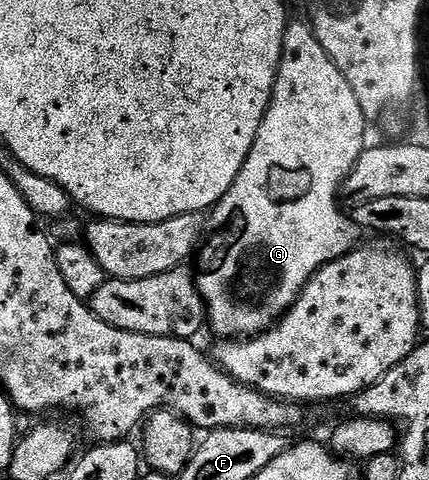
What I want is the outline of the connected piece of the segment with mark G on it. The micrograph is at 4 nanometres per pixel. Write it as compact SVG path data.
M302 22L302 24L287 23L284 46L282 47L282 64L278 68L278 77L274 83L274 97L270 99L266 117L256 134L256 142L249 154L246 155L246 161L240 174L236 174L236 182L232 182L228 194L224 194L224 198L220 198L220 202L215 204L209 213L211 216L210 220L208 216L208 231L201 241L200 251L196 256L198 268L202 271L196 276L198 294L202 297L202 303L206 309L208 328L211 328L218 338L261 336L263 332L267 332L282 319L283 314L297 302L298 295L302 293L307 282L324 265L332 263L333 260L339 260L344 254L359 247L360 229L347 213L346 216L342 213L343 205L340 203L340 193L344 174L352 170L352 166L360 158L363 147L367 143L366 127L368 127L366 115L364 110L360 110L360 102L356 102L356 94L352 94L352 86L348 86L348 78L344 78L344 74L340 74L340 70L334 65L332 58L328 58L324 46L320 46L320 42L316 38L314 29L306 22Z

